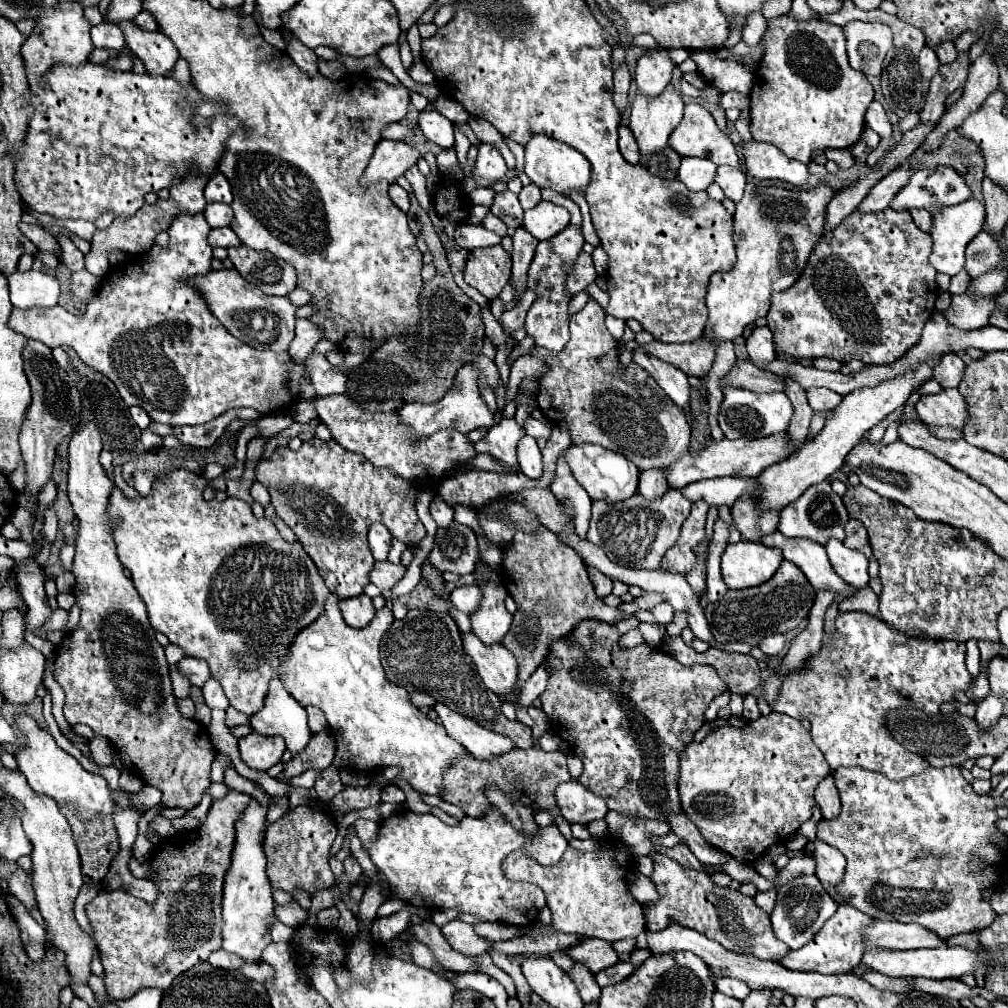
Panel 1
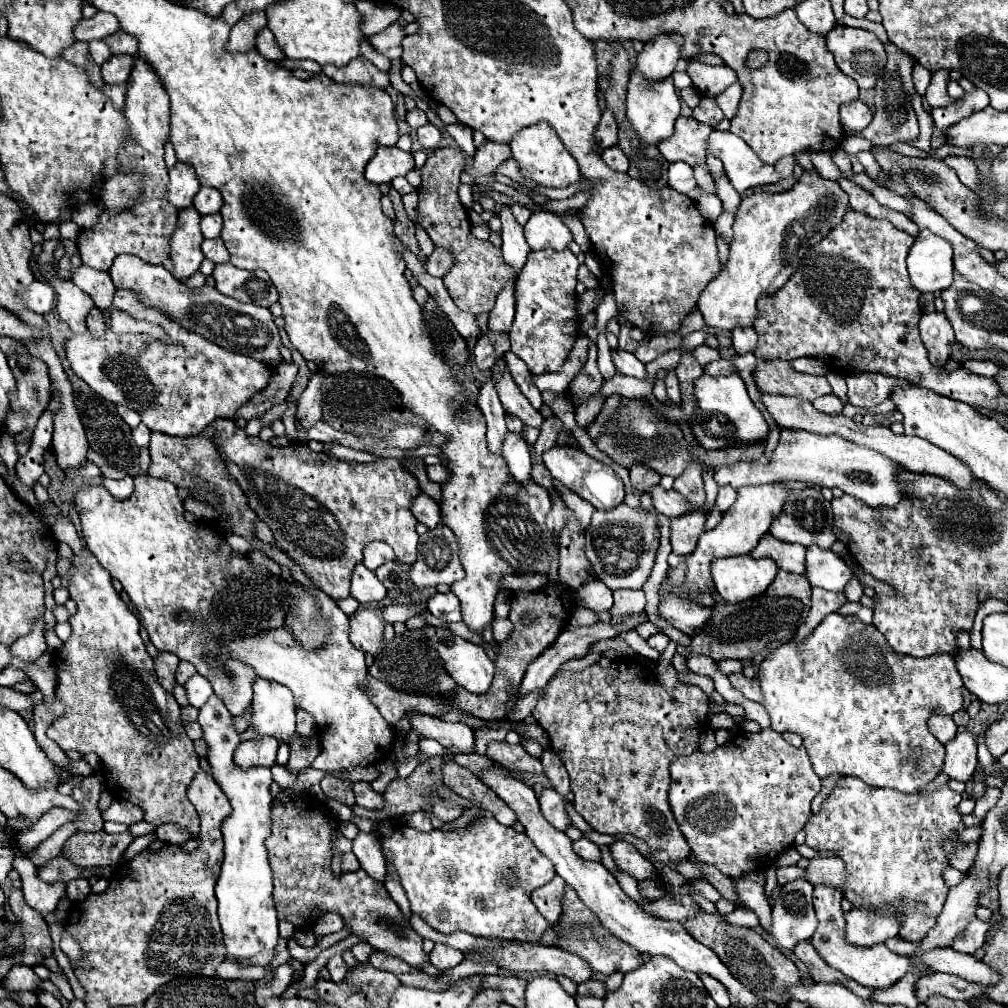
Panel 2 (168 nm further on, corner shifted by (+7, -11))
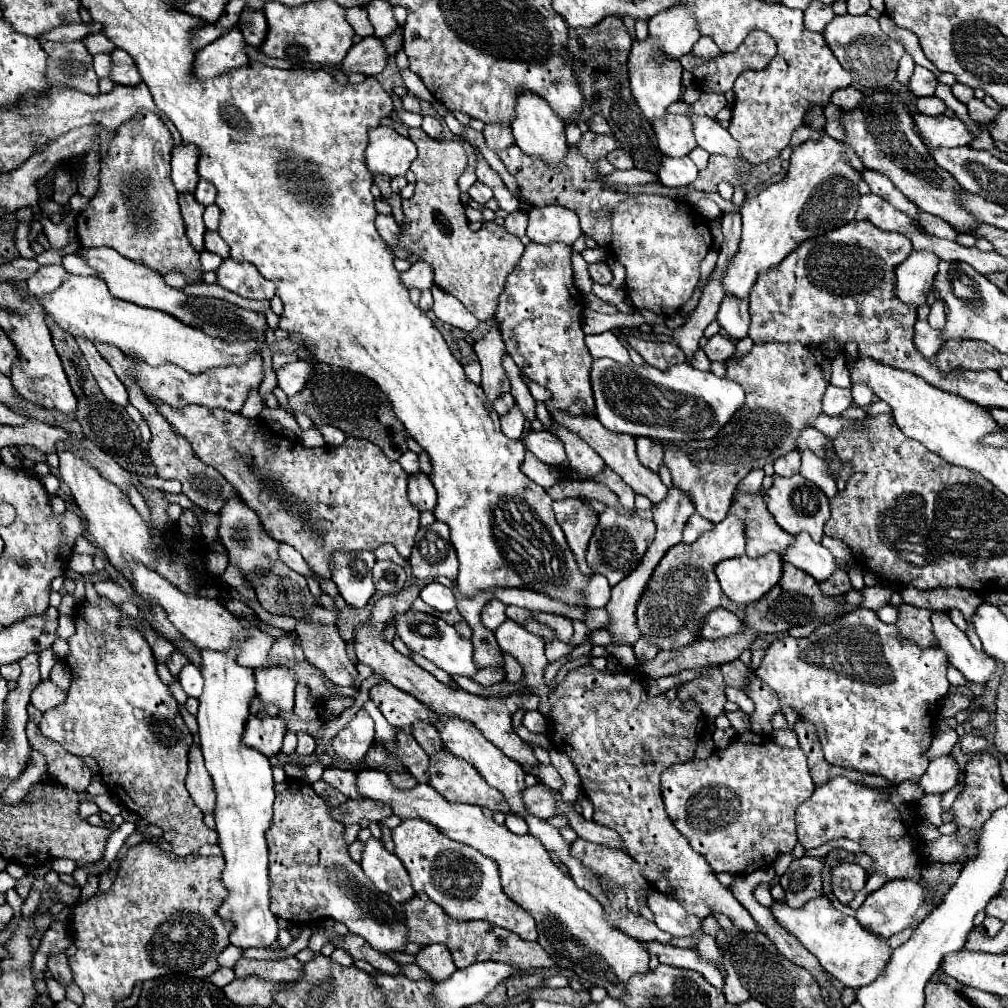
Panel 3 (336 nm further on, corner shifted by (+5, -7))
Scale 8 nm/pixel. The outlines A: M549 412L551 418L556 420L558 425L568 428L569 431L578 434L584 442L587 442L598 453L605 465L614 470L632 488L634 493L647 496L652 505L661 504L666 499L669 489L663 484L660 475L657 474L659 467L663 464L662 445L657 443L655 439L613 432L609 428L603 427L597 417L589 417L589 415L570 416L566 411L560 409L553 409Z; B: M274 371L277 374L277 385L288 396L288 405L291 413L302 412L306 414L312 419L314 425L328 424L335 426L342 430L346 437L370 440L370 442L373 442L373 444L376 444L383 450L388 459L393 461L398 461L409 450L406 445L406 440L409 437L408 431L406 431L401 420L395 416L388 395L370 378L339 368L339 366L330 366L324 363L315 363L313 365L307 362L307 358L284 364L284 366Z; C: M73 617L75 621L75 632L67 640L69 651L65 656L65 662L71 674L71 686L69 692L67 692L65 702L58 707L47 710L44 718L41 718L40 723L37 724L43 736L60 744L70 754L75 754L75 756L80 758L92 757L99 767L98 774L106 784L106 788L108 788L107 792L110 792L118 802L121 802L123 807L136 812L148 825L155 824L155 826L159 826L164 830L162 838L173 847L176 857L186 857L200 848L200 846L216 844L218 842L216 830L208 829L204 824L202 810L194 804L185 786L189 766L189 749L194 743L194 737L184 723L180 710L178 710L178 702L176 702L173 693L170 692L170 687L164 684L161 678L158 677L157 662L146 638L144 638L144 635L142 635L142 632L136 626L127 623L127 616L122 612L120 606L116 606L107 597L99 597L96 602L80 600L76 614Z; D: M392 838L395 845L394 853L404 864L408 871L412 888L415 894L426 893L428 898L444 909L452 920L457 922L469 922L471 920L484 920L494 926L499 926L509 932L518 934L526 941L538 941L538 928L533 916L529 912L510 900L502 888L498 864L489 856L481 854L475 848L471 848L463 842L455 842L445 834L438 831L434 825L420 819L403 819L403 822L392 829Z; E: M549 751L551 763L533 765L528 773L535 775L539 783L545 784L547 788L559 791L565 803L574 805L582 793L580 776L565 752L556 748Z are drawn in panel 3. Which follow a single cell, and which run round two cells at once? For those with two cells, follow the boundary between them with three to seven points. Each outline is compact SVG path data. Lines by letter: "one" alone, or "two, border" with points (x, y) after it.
A: two, border (636, 437), (637, 458), (656, 473)
B: two, border (314, 365), (303, 387), (288, 397)
C: one
D: one
E: two, border (551, 762), (551, 765), (562, 781), (560, 790)

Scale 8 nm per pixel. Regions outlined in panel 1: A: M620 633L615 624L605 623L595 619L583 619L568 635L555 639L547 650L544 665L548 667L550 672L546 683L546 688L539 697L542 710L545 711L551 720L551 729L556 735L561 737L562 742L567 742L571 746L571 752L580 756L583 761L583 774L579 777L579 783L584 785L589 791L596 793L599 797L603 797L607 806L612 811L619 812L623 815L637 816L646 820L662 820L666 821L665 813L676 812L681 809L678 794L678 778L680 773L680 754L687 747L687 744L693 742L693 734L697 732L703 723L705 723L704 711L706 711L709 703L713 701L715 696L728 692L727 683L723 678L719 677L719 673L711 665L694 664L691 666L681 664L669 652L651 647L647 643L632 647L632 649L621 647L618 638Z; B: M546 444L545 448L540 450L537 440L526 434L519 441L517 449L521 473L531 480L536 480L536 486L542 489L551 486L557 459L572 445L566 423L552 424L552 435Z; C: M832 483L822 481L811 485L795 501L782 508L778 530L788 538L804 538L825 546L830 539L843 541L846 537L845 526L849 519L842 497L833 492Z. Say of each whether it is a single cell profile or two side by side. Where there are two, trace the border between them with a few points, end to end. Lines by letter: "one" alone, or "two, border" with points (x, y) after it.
A: one
B: two, border (541, 450), (543, 471), (537, 480)
C: one

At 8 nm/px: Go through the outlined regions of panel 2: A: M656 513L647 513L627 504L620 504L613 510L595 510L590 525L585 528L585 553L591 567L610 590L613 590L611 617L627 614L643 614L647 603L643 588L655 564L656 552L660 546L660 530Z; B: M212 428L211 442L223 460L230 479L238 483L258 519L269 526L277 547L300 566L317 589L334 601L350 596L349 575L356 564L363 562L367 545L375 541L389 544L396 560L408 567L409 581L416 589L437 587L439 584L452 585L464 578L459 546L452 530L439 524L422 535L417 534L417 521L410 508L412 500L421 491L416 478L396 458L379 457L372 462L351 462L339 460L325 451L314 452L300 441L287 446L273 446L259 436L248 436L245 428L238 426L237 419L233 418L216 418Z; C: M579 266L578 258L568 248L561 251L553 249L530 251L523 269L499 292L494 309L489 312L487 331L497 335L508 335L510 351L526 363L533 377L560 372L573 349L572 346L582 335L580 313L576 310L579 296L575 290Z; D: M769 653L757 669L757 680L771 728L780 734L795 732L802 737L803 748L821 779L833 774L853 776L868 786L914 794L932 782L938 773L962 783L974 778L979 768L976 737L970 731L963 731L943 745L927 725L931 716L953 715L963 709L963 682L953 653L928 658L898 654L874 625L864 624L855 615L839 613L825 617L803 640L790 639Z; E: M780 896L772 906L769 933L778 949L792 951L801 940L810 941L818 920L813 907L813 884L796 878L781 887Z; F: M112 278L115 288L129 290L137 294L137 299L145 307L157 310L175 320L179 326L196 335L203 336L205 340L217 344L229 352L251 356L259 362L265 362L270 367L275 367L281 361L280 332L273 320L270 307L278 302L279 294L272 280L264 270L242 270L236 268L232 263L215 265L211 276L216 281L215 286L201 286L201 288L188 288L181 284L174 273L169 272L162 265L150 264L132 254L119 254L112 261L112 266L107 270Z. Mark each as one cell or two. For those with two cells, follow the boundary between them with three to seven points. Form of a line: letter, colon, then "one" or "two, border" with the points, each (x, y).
A: two, border (640, 589), (621, 587), (613, 591)
B: two, border (419, 535), (416, 557), (407, 566)
C: two, border (514, 278), (513, 297), (515, 312), (508, 334)
D: two, border (945, 745), (943, 763), (940, 766), (941, 772)
E: one
F: two, border (215, 286), (217, 291), (225, 295), (243, 302), (256, 303), (269, 309)

